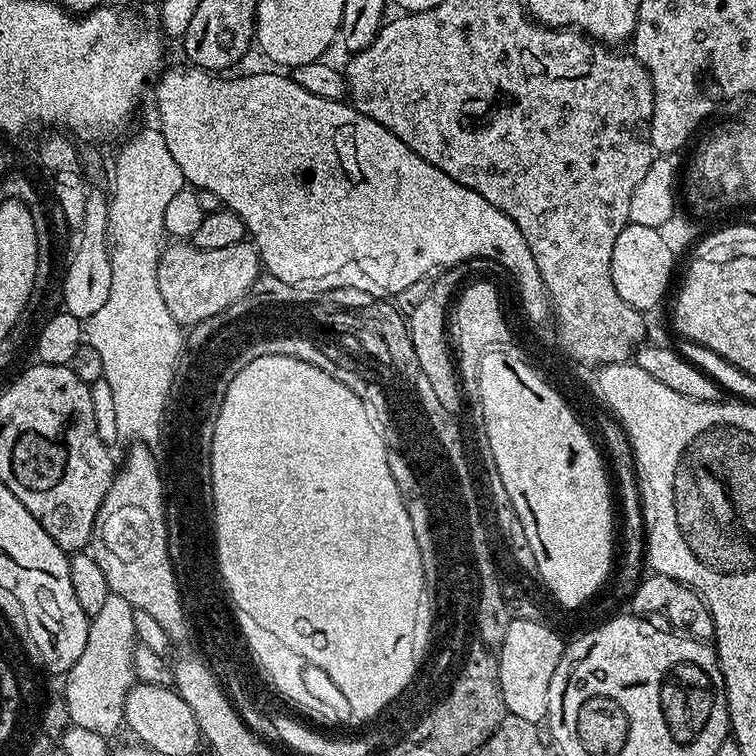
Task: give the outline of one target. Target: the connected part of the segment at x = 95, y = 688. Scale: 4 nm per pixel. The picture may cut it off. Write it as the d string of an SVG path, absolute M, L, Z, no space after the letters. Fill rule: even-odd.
M110 592L105 605L91 619L83 654L64 678L64 693L73 725L105 736L111 736L123 725L125 698L136 683L133 610L126 598Z

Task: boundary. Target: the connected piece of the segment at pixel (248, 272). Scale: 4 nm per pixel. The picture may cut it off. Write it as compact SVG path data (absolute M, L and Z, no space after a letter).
M172 242L160 254L158 290L162 290L166 310L174 314L181 326L188 326L211 321L219 308L242 298L261 273L260 253L251 243L225 246L222 250L202 250L190 242Z

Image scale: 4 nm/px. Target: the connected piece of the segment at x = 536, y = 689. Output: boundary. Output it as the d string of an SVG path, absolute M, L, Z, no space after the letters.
M539 619L511 620L506 630L506 638L500 643L498 659L500 662L500 685L502 698L507 715L526 718L526 722L538 724L547 721L548 699L550 698L550 678L554 678L554 670L562 658L566 647L565 641L560 641L560 636L552 628L539 624Z

